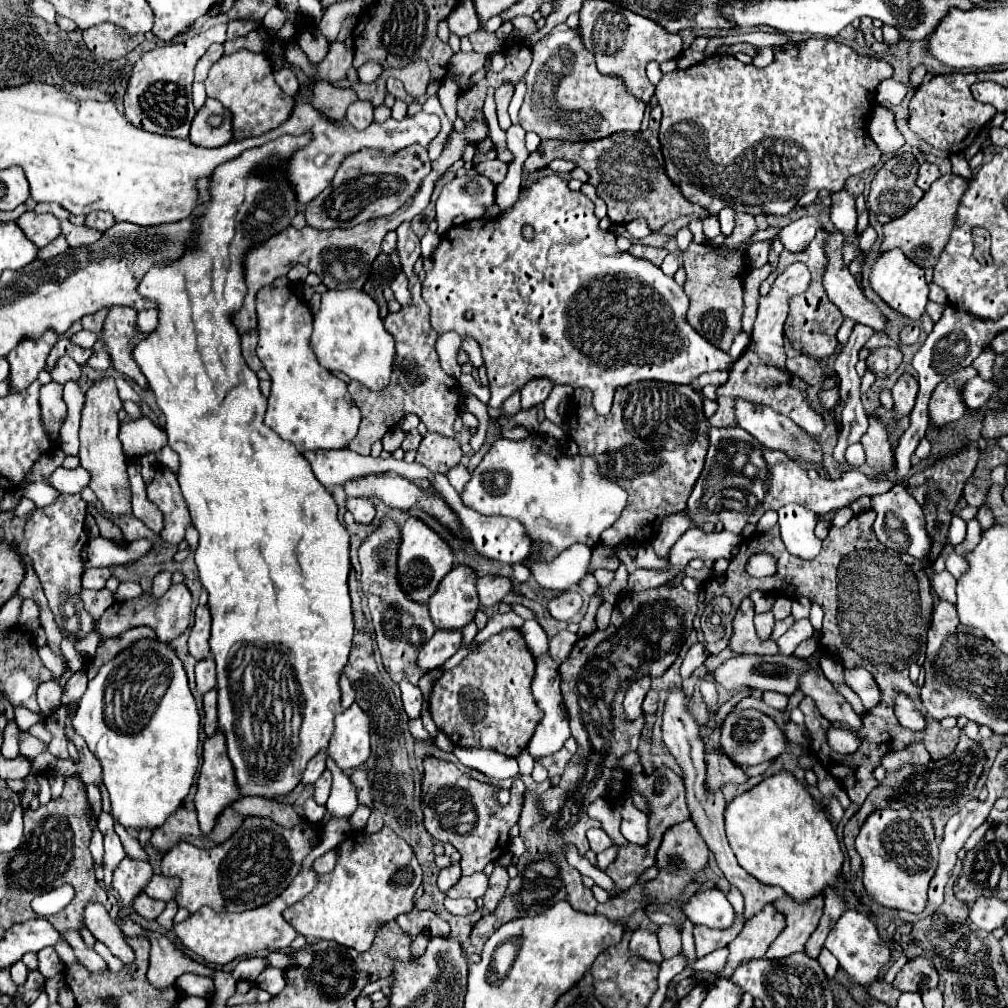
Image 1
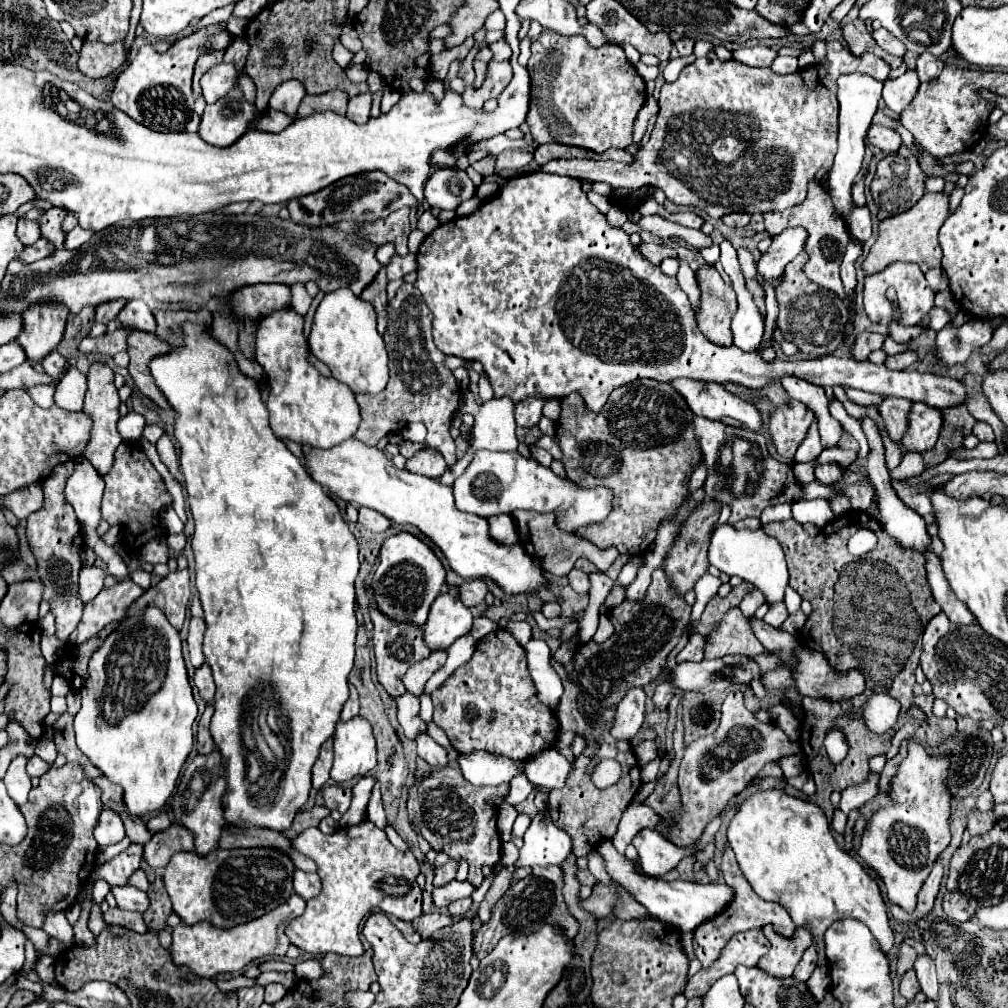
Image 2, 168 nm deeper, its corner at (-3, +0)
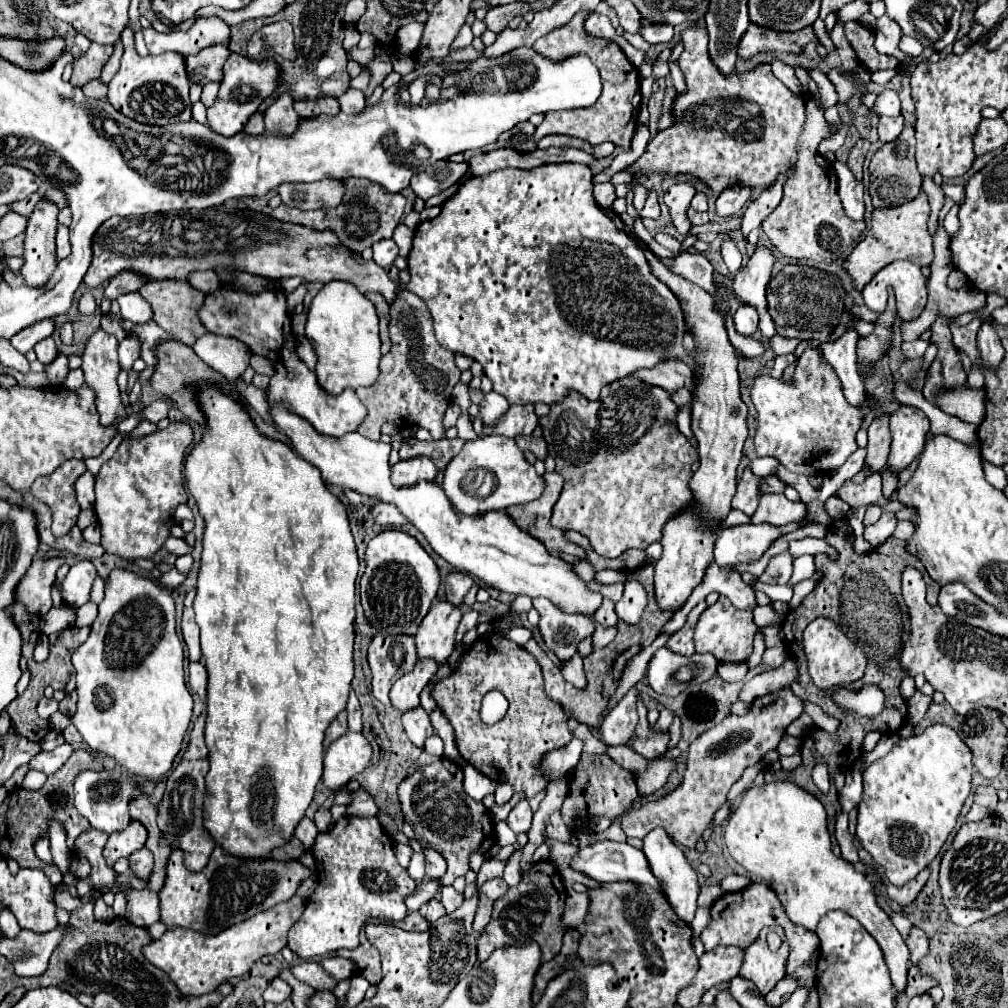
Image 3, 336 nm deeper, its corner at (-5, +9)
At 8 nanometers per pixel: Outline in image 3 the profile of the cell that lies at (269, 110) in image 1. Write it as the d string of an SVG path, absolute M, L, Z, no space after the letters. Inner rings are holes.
M209 82L209 84L205 84L203 86L203 94L201 94L201 102L209 108L213 102L215 102L215 98L217 98L217 90L219 90L219 86L221 86L221 82Z

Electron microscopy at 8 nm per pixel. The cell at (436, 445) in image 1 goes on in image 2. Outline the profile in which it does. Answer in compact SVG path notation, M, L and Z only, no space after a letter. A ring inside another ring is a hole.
M425 449L425 451L419 451L415 457L407 459L405 469L409 473L417 473L417 475L425 475L425 477L431 477L431 479L439 479L445 473L447 463L445 463L443 455L437 453L435 449Z

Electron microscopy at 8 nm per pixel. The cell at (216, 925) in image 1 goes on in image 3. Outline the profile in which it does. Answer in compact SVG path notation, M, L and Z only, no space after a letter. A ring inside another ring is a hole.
M293 896L287 902L273 906L245 922L229 926L227 930L205 936L201 932L193 932L189 928L169 928L159 940L153 940L143 948L145 958L161 968L175 982L183 996L199 996L213 992L219 984L233 976L241 976L249 972L255 960L267 954L277 954L287 946L287 932L295 924L295 920L303 914L305 900L301 896Z

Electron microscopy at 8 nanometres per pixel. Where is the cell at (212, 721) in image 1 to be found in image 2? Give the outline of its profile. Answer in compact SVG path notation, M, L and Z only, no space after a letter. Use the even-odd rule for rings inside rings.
M207 707L199 719L199 725L197 725L197 753L199 755L207 755L215 749L213 741L211 741L211 733L209 733L209 721L211 721L211 715L213 715L213 707Z

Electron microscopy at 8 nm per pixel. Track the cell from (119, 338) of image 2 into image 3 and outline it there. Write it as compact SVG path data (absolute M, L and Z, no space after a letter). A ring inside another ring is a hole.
M121 318L121 326L123 326L123 330L125 330L127 336L137 336L137 340L141 342L141 356L139 356L139 358L143 358L149 368L153 368L153 364L155 364L155 346L157 346L161 340L173 338L173 336L167 334L165 330L157 328L157 324L153 324L153 320L147 322L147 324L135 326L133 322Z

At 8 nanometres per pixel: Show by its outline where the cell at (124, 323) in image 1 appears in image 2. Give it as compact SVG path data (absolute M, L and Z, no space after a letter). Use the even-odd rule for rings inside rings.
M131 331L127 343L129 343L127 353L131 357L129 373L135 381L135 385L139 387L139 391L145 397L149 397L161 409L171 409L169 401L165 399L161 389L155 385L155 381L151 377L151 371L149 371L149 361L153 357L171 353L171 345L167 345L165 341L159 341L159 337L155 337L153 333L145 333L145 331Z

